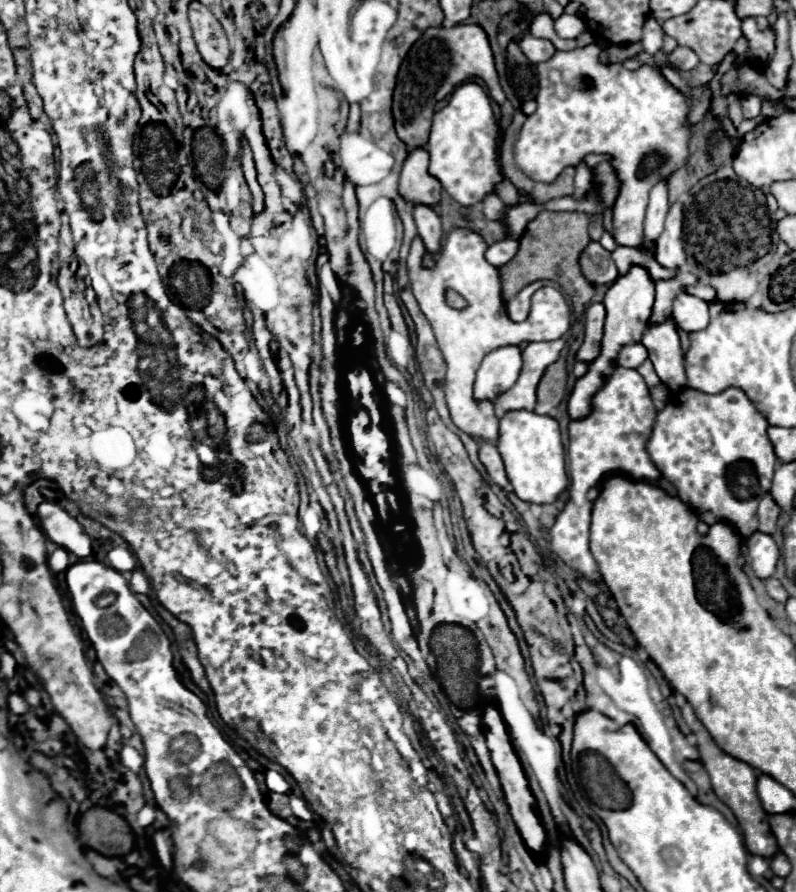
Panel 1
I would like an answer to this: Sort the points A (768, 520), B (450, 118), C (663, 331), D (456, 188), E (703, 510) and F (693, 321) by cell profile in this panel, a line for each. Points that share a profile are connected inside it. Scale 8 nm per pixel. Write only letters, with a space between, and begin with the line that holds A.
A
B D
C
E
F

